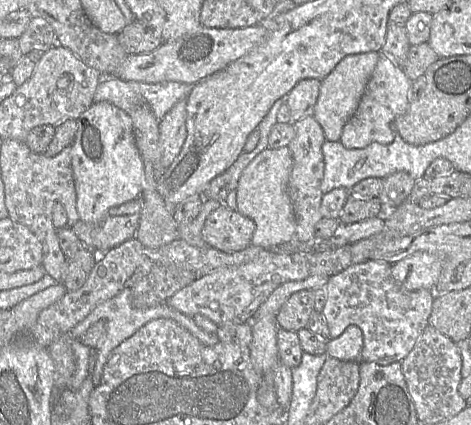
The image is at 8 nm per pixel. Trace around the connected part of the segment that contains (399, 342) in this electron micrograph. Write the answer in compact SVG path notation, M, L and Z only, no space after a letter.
M376 260L351 265L339 274L330 277L325 286L327 300L322 314L329 329L329 339L338 338L351 325L357 326L363 333L364 341L361 362L375 362L379 365L401 362L413 349L416 341L428 325L435 291L405 289L393 279L391 266L390 263Z

